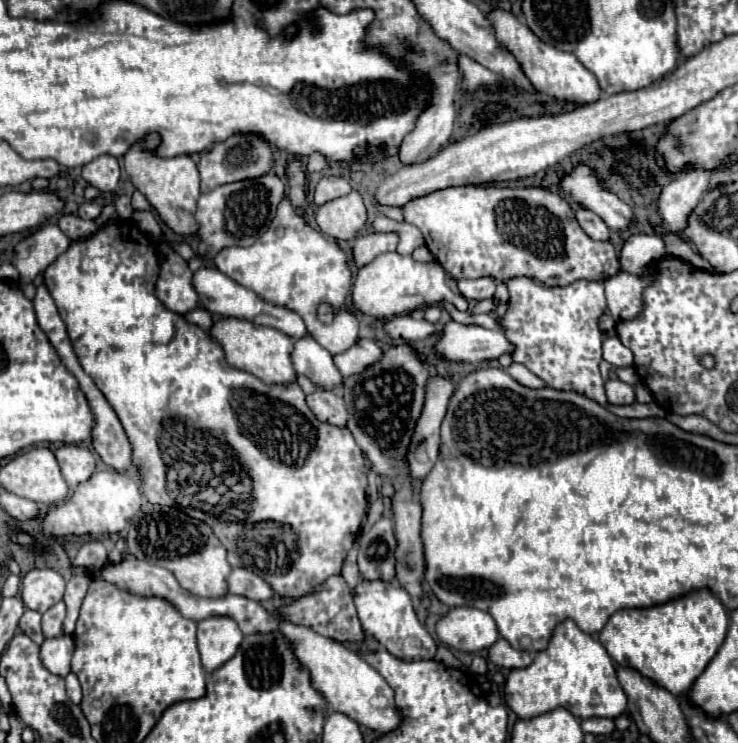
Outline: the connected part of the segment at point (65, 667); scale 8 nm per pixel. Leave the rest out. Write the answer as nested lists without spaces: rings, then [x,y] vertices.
[[[63,634],[41,644],[41,662],[55,676],[65,678],[71,672],[71,658],[75,648],[74,638]]]

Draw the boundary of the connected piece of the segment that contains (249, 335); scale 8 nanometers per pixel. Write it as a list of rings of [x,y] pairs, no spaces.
[[[223,318],[213,324],[209,334],[223,346],[225,358],[233,368],[251,372],[253,376],[261,378],[265,384],[293,384],[293,382],[297,382],[297,372],[291,362],[293,338],[285,336],[283,332],[269,328],[269,326],[257,326],[249,320]]]

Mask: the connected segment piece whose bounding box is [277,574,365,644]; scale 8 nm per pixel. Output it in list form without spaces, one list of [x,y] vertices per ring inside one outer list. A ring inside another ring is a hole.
[[[341,574],[329,576],[313,592],[301,596],[301,598],[295,598],[291,604],[279,606],[277,614],[285,622],[307,626],[307,628],[315,630],[317,634],[321,634],[325,638],[331,638],[331,640],[335,640],[339,644],[345,644],[345,642],[361,644],[361,642],[365,642],[365,630],[363,630],[361,620],[357,616],[357,610],[355,610],[355,604],[353,604],[353,596],[351,596],[351,588],[343,580]]]

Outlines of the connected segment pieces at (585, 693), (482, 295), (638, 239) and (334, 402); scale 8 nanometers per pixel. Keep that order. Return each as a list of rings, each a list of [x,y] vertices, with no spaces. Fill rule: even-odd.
[[[565,620],[555,628],[547,650],[539,652],[533,664],[535,666],[529,666],[527,672],[511,670],[505,681],[504,702],[518,718],[533,718],[559,706],[569,710],[579,720],[587,720],[593,716],[617,718],[627,708],[627,696],[619,686],[617,670],[607,650],[597,640],[593,640],[593,636],[581,632],[581,628],[577,628],[573,620]],[[559,664],[563,664],[563,670]]]
[[[477,278],[477,280],[461,280],[461,294],[467,300],[485,300],[495,294],[493,278]]]
[[[633,234],[621,250],[621,270],[629,274],[641,274],[645,268],[655,266],[661,258],[671,256],[661,236]]]
[[[315,390],[307,396],[307,404],[321,422],[329,422],[335,426],[347,424],[347,408],[339,394],[329,390]]]

